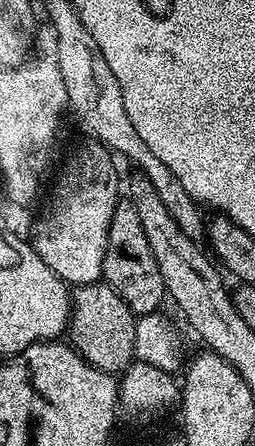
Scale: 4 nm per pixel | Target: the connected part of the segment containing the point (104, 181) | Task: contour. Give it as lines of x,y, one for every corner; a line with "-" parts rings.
98,142
88,143
92,144
78,149
74,156
74,172
68,172
57,180
50,200
34,226
34,234
30,236
35,252
46,263
47,268
54,270
60,280
70,286
90,284
103,277
110,220
120,201
118,174
112,160
113,155
106,146

